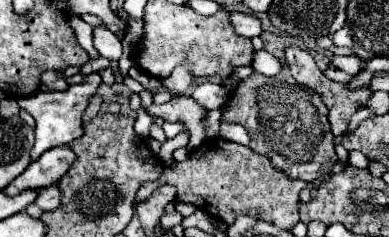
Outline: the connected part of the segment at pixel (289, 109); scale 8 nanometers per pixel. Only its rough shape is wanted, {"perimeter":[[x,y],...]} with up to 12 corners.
{"perimeter":[[262,31],[284,69],[252,73],[222,121],[306,183],[338,161],[328,107],[284,63],[286,35]]}

